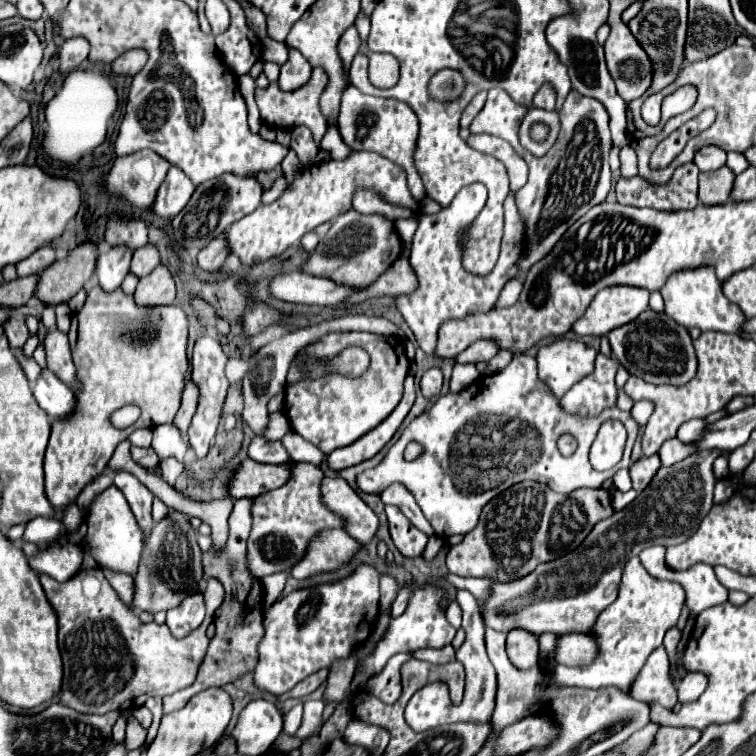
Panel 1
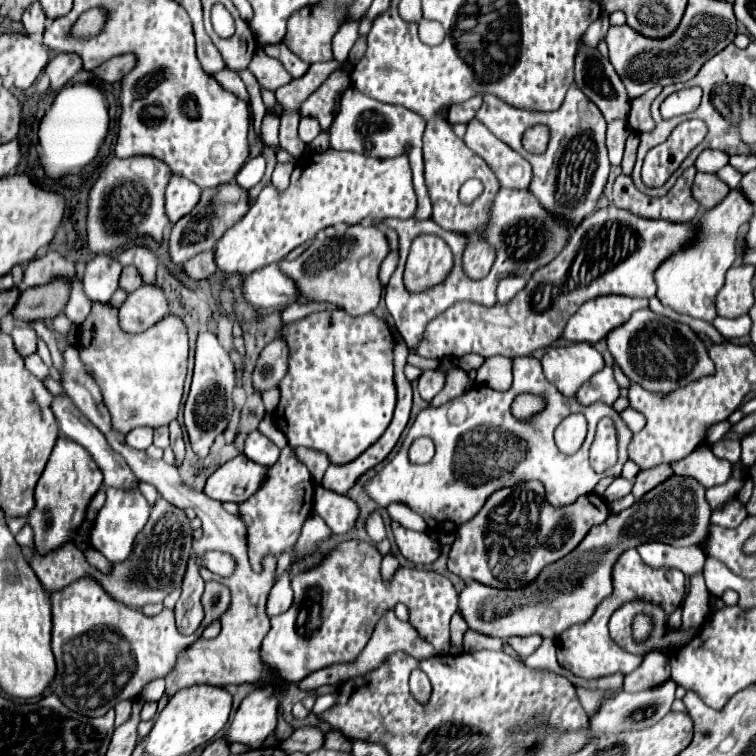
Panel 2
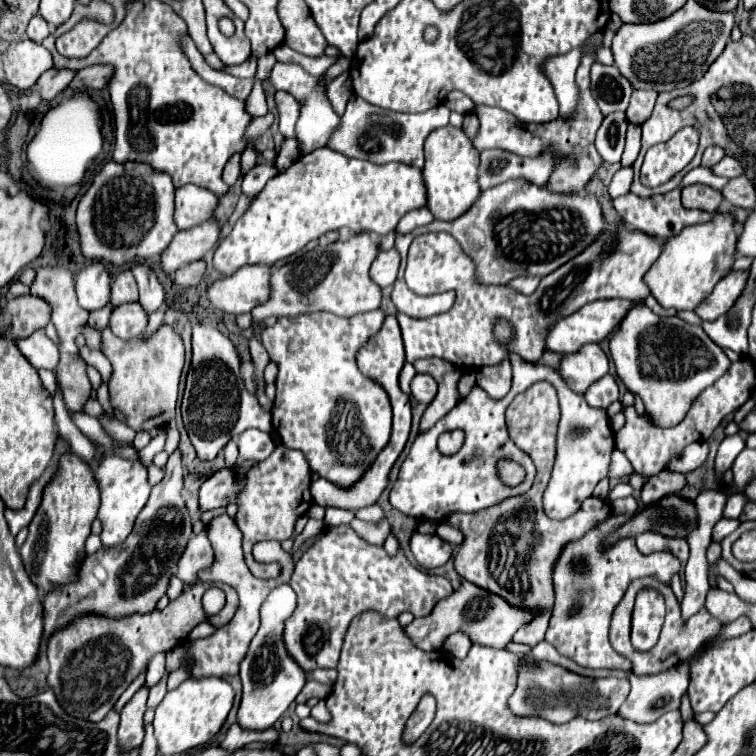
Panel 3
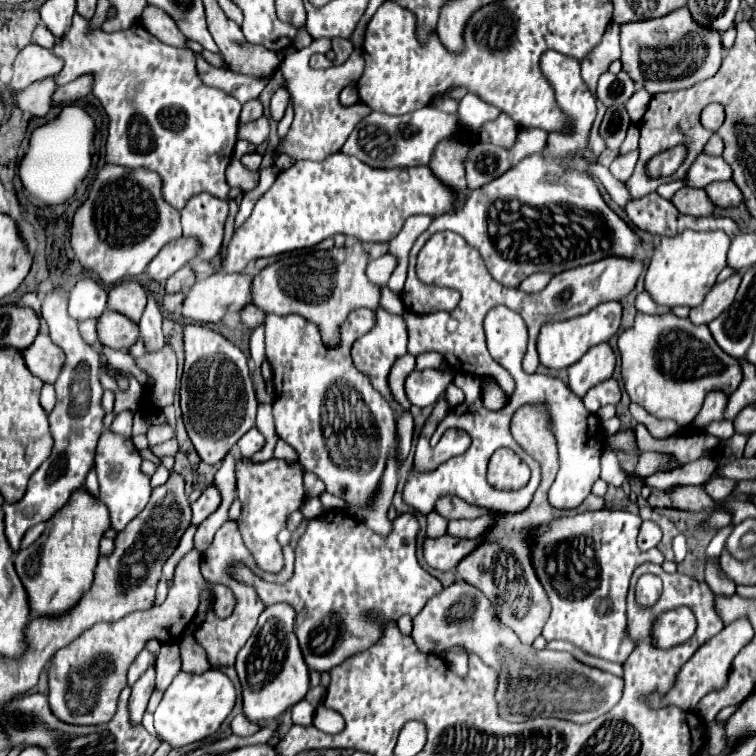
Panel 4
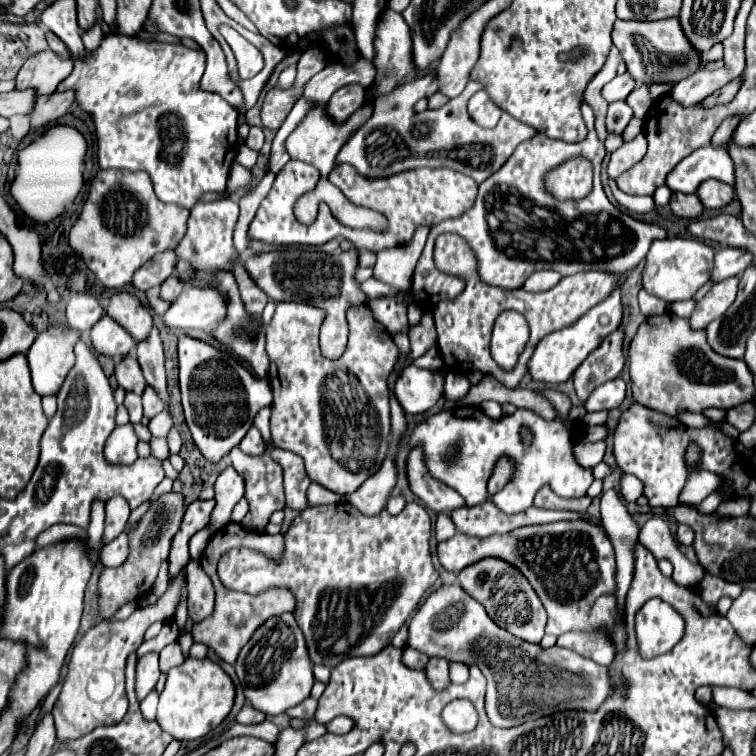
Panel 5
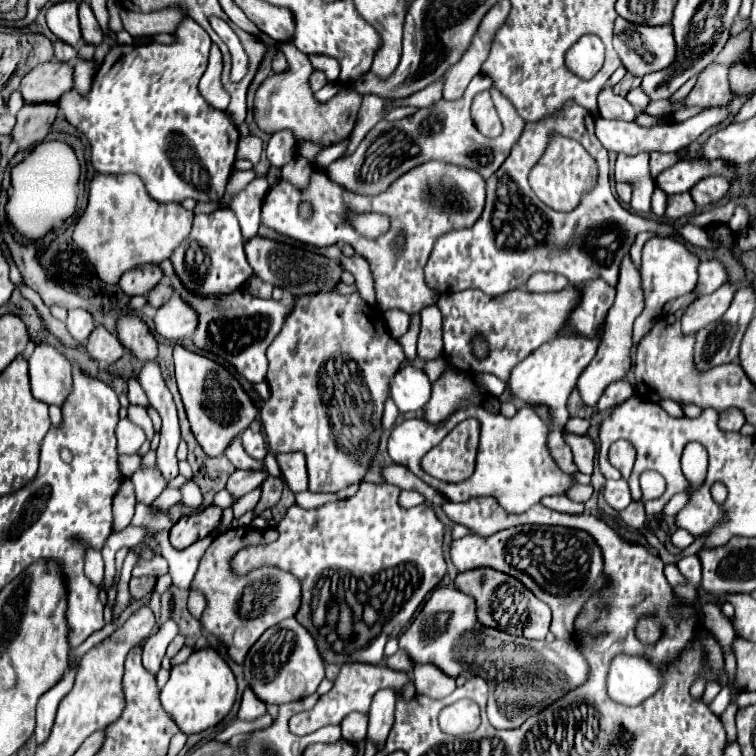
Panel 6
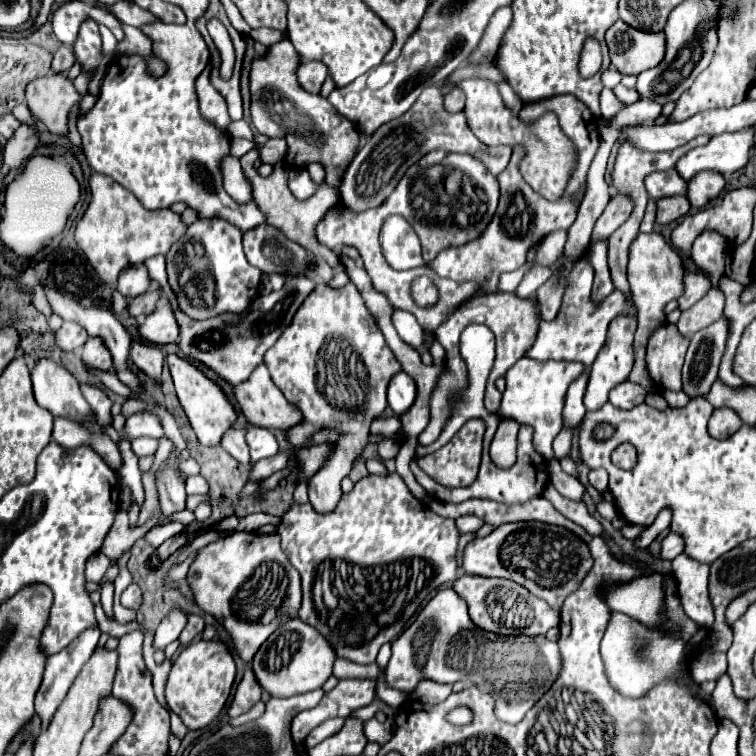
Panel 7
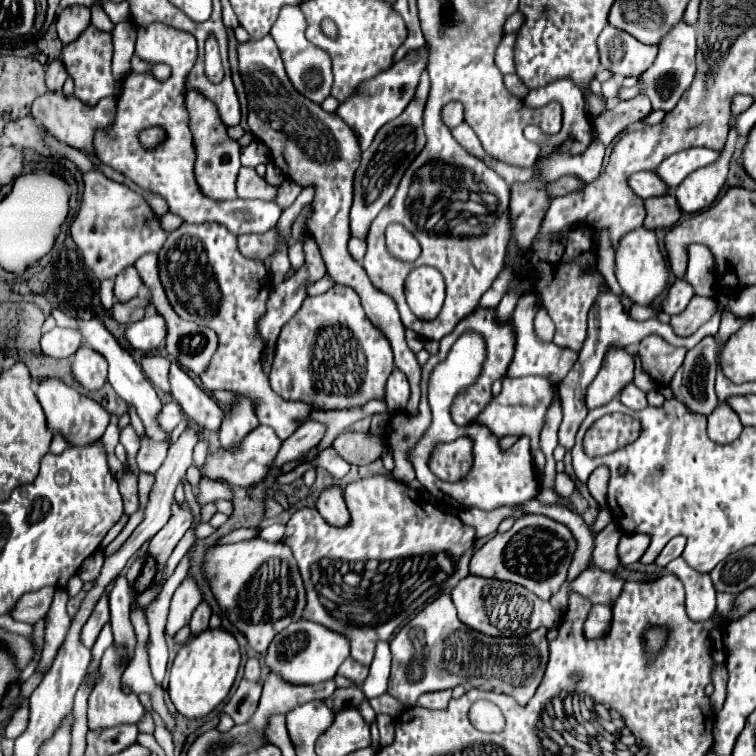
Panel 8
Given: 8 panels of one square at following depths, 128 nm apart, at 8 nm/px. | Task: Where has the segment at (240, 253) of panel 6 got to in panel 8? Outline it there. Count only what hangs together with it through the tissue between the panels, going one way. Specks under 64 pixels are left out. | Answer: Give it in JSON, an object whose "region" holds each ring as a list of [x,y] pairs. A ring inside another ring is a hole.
{"region":[[[206,222],[182,224],[178,230],[170,232],[158,254],[158,268],[162,286],[176,314],[184,320],[208,326],[218,334],[220,348],[204,376],[200,376],[204,388],[232,390],[248,396],[254,404],[260,424],[272,426],[278,438],[286,440],[312,408],[304,402],[290,402],[274,394],[260,366],[264,344],[256,334],[256,322],[264,314],[270,294],[270,276],[266,266],[258,260],[244,258],[236,246],[236,236],[232,236],[228,228],[216,222]]]}

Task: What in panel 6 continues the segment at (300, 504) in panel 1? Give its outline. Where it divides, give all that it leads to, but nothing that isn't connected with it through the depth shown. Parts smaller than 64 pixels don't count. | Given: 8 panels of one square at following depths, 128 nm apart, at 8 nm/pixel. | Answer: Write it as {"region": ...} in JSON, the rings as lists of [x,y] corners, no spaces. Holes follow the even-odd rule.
{"region":[[[236,438],[236,440],[226,448],[224,454],[226,454],[226,458],[228,458],[228,460],[238,468],[238,470],[248,470],[248,468],[258,470],[258,472],[266,470],[262,460],[254,460],[254,458],[250,458],[250,456],[244,452],[244,448],[242,448],[242,444],[240,444],[238,438]],[[268,474],[268,480],[264,480],[264,484],[260,486],[262,496],[260,496],[260,500],[258,500],[256,508],[254,508],[254,514],[260,516],[264,510],[274,508],[274,506],[278,504],[280,496],[282,496],[282,488],[284,488],[282,478],[280,478],[280,476],[272,476],[272,474]]]}

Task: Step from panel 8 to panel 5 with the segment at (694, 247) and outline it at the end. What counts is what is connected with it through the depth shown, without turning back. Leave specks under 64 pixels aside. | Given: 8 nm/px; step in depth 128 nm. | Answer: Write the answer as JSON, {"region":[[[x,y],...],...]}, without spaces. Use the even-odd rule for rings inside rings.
{"region":[[[583,102],[580,110],[588,128],[588,136],[582,142],[566,144],[536,134],[528,142],[522,142],[512,154],[512,160],[478,186],[476,202],[468,212],[456,220],[444,220],[432,226],[412,276],[412,296],[422,310],[434,310],[436,302],[458,298],[464,290],[462,280],[440,274],[434,268],[432,248],[436,236],[442,232],[454,232],[468,240],[480,260],[480,268],[484,268],[486,284],[510,290],[522,288],[524,280],[538,270],[556,270],[562,276],[584,270],[602,270],[620,276],[638,266],[656,238],[666,238],[666,232],[660,226],[630,218],[610,204],[600,184],[600,162],[606,156],[606,148],[596,138],[592,106]],[[578,154],[592,162],[592,192],[584,196],[584,200],[565,202],[556,200],[556,196],[548,196],[548,192],[544,192],[544,176],[550,172],[548,166],[562,164]]]}

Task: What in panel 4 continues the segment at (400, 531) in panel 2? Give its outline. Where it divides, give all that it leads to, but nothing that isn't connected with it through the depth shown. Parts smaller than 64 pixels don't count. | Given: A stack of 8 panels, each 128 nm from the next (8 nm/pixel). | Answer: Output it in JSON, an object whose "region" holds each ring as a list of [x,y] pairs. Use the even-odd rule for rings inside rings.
{"region":[[[444,534],[440,538],[426,538],[424,540],[424,558],[426,562],[440,570],[440,572],[448,572],[452,570],[464,556],[468,556],[476,544],[480,540],[462,540],[462,538],[454,538],[450,534]]]}

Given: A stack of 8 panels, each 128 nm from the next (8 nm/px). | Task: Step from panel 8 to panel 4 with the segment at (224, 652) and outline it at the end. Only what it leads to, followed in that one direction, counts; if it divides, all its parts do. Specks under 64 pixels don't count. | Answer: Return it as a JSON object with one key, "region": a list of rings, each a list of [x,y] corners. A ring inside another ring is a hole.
{"region":[[[210,668],[204,674],[180,672],[164,692],[164,698],[154,712],[154,728],[158,736],[172,748],[182,748],[214,734],[232,712],[234,702],[236,690],[232,680],[224,672],[216,668]]]}

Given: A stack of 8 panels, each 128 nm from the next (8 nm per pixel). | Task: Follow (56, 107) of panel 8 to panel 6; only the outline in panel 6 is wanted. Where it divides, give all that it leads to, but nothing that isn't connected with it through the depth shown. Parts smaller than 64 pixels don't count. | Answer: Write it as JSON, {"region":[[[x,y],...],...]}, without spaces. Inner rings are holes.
{"region":[[[56,60],[38,64],[22,78],[20,92],[26,102],[58,102],[58,98],[72,88],[72,74],[74,74],[72,64],[60,64]]]}

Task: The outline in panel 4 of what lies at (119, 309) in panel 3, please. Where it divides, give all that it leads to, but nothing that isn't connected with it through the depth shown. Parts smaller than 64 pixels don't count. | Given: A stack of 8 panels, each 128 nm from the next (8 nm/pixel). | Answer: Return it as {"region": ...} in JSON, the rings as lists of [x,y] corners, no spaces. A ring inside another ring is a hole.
{"region":[[[106,310],[98,320],[98,338],[110,348],[128,350],[138,340],[138,324],[132,324],[132,320],[120,316],[120,312]]]}

